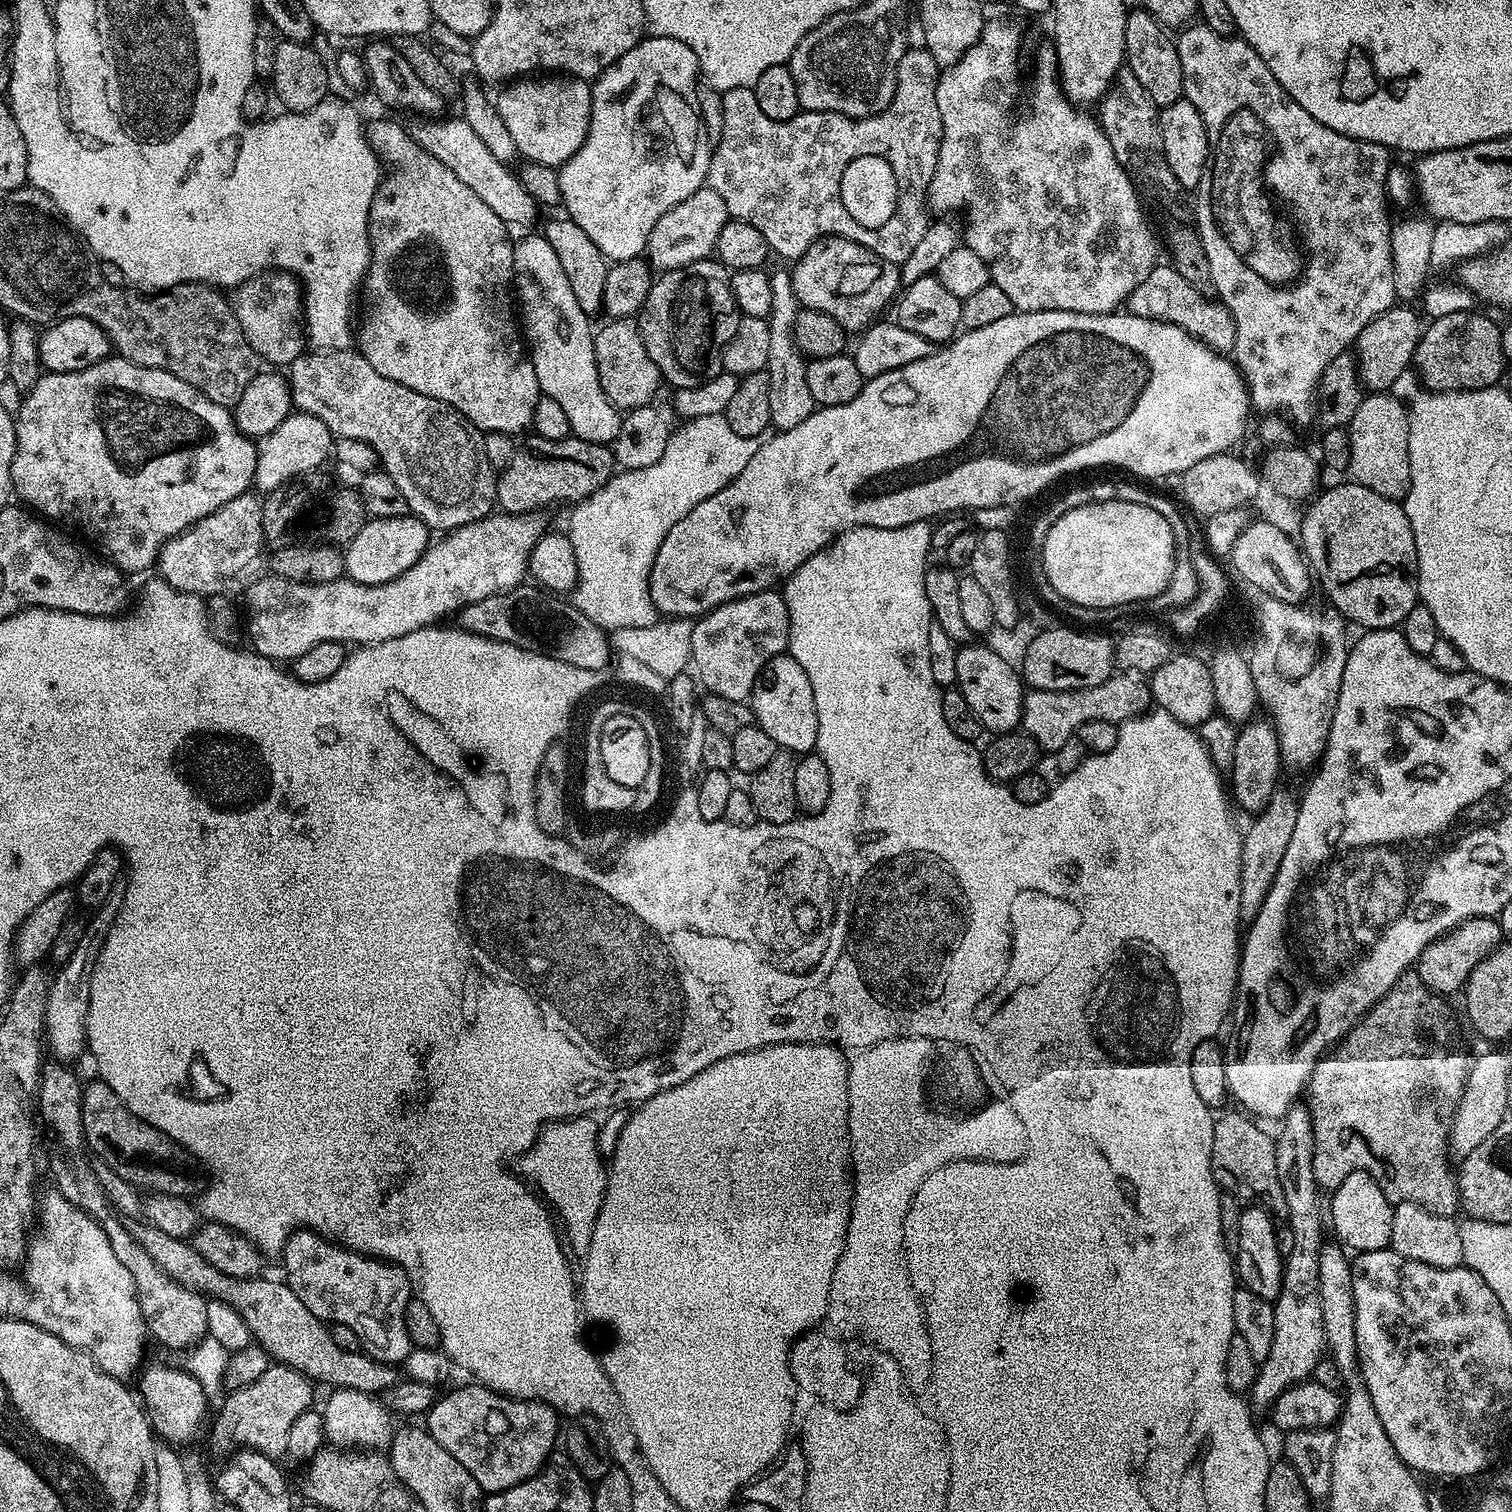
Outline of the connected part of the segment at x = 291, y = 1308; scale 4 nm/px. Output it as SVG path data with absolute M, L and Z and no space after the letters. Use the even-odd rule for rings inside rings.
M132 1222L127 1225L128 1233L158 1262L158 1266L171 1280L177 1280L186 1290L199 1292L208 1298L226 1302L246 1322L253 1341L268 1351L275 1363L284 1364L303 1372L309 1380L320 1384L332 1384L336 1388L353 1388L359 1392L383 1394L398 1382L395 1367L381 1364L380 1361L365 1356L363 1351L343 1352L334 1346L334 1338L326 1327L325 1321L316 1319L302 1302L298 1302L298 1294L290 1290L283 1279L264 1280L265 1278L234 1278L214 1270L198 1250L194 1250L187 1239L170 1238L166 1230L153 1228L147 1222Z

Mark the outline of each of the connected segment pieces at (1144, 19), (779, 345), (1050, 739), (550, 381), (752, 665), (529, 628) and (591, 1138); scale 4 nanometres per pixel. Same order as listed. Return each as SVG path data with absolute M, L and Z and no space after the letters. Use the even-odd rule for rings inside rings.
M1143 10L1129 11L1126 18L1126 34L1124 35L1124 59L1126 67L1138 78L1142 90L1156 104L1157 109L1170 106L1181 100L1184 94L1182 78L1182 62L1178 62L1176 41L1166 31L1165 25Z
M772 272L770 280L770 314L766 317L770 326L770 358L766 369L770 378L770 418L773 428L785 432L801 422L806 422L817 409L814 398L810 398L810 385L806 383L806 360L794 342L794 318L801 310L796 301L792 273Z
M1114 674L1102 686L1090 686L1082 690L1055 692L1054 690L1028 690L1024 694L1024 705L1020 715L1020 728L1040 745L1045 753L1055 754L1071 736L1079 733L1080 727L1091 720L1110 722L1117 726L1132 719L1150 704L1150 692L1132 674ZM1124 675L1124 676L1120 676ZM1148 704L1148 705L1147 705Z
M542 234L524 236L520 241L517 239L512 245L512 275L514 288L518 293L519 307L520 304L524 307L522 332L530 345L532 365L540 383L541 393L554 398L554 402L562 406L575 439L585 440L591 444L611 445L619 436L622 412L609 402L598 382L598 366L592 345L594 328L588 325L589 313L584 312L582 306L578 306L578 298L574 298L574 290L570 290L570 278L566 278L566 270L562 270L562 262L558 262L558 254L554 254L551 239Z
M779 591L756 592L753 596L743 596L737 600L718 606L713 612L699 617L692 625L691 667L696 667L694 676L702 685L705 693L722 694L722 698L734 698L747 701L752 695L752 688L760 679L760 671L775 656L783 656L788 652L788 631L790 618L788 607Z
M517 586L507 592L495 592L490 598L482 598L482 602L466 606L458 614L459 627L465 632L473 632L498 642L519 644L521 648L533 650L541 647L541 640L544 643L543 651L547 655L582 670L599 673L600 668L607 666L608 654L610 655L609 633L589 613L580 611L579 607L571 603L563 604L560 601L563 599L552 598L544 608L544 616L540 616L541 593L535 587L524 587Z
M591 1117L553 1121L541 1129L535 1142L519 1159L521 1175L535 1186L557 1216L569 1251L582 1256L589 1249L594 1224L604 1201L607 1171L598 1149L599 1123Z

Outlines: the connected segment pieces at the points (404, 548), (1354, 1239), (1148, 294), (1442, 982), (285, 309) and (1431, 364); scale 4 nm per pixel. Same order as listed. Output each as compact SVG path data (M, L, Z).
M380 514L369 519L358 535L343 549L347 579L359 584L381 584L406 574L430 543L430 529L423 520L411 514Z
M1365 1172L1346 1174L1342 1182L1331 1193L1332 1216L1330 1212L1330 1228L1336 1231L1335 1239L1345 1249L1353 1253L1373 1252L1389 1247L1392 1242L1392 1210L1393 1204L1382 1194L1378 1182Z
M1157 263L1156 267L1150 270L1150 274L1146 274L1146 282L1138 282L1137 288L1130 293L1126 308L1131 315L1138 318L1161 320L1185 328L1189 334L1197 336L1207 348L1212 348L1215 352L1228 354L1236 347L1236 327L1231 312L1219 299L1196 292L1171 263Z
M1476 916L1474 919L1464 920L1446 935L1428 944L1420 955L1414 970L1422 978L1428 989L1437 994L1444 992L1459 993L1468 983L1470 974L1478 962L1486 957L1503 941L1504 935L1499 921L1489 916Z
M278 270L263 273L262 280L247 280L245 284L240 285L231 293L230 303L232 313L238 318L242 326L242 334L246 334L246 342L256 351L257 357L264 360L265 365L280 366L284 364L291 366L300 356L306 352L306 329L302 319L304 302L302 299L302 290L294 290L292 286L278 286Z
M1476 310L1455 312L1435 317L1432 325L1420 333L1414 357L1414 372L1422 381L1425 389L1432 392L1473 392L1479 388L1490 388L1499 385L1506 375L1504 363L1504 334L1501 325L1495 324L1488 316L1479 316Z

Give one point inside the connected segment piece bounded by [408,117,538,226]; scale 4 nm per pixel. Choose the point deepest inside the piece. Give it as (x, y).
(452, 142)

